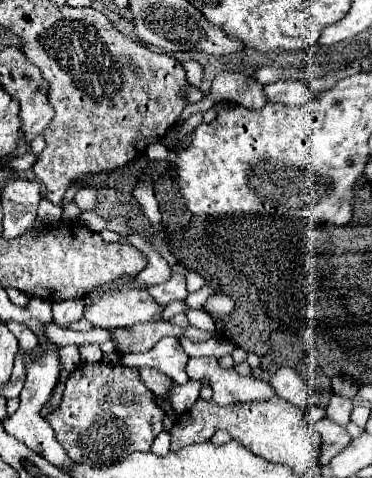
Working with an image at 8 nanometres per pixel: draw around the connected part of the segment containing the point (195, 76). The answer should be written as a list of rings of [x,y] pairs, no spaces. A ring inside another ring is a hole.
[[[184,62],[182,64],[184,70],[186,70],[186,76],[188,76],[188,82],[194,86],[194,88],[200,88],[202,86],[202,74],[204,74],[204,66],[198,64],[198,62]]]

